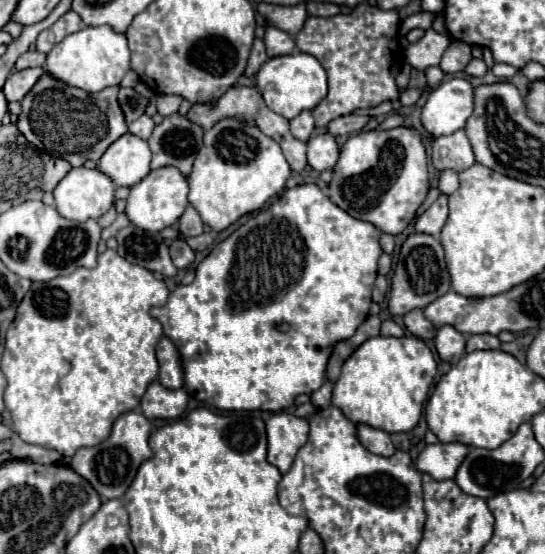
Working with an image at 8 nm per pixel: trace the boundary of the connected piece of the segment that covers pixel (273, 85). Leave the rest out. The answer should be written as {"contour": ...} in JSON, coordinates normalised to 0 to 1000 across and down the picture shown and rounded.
{"contour":[[[536,96],[536,99],[492,106],[477,121],[477,132],[470,135],[470,157],[481,168],[488,190],[503,204],[510,204],[525,215],[539,215],[554,200],[576,197],[598,175],[598,164],[602,164],[594,121],[580,110],[580,103],[572,103],[565,96]]]}

